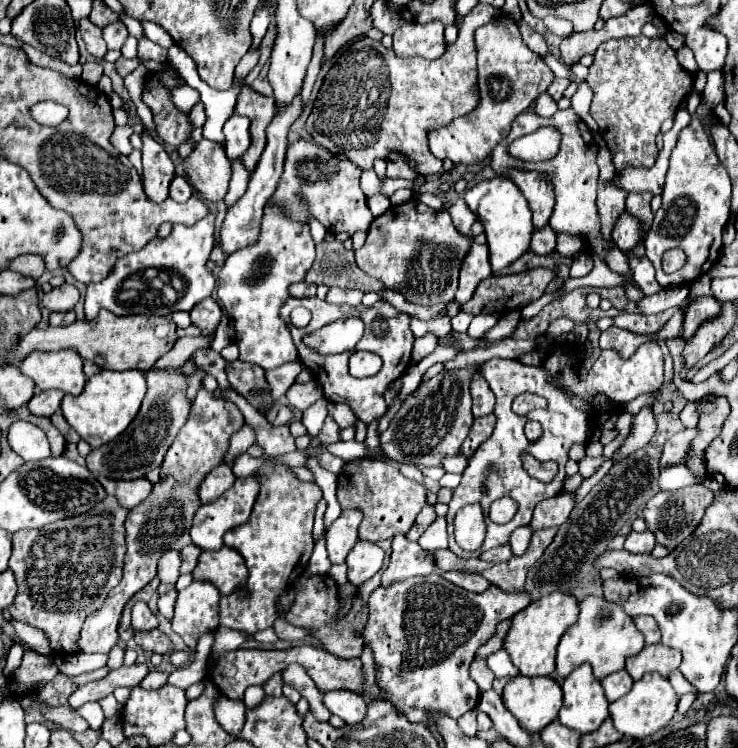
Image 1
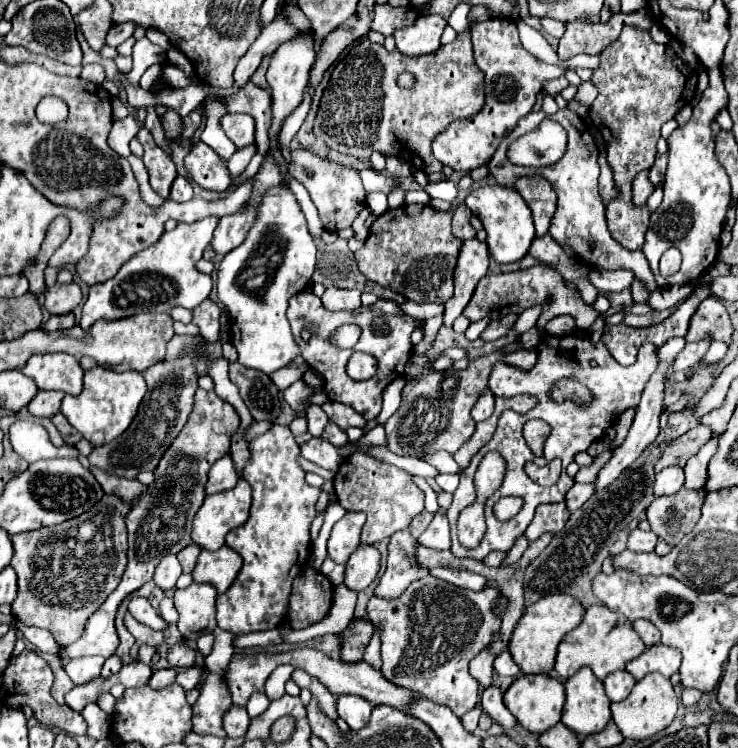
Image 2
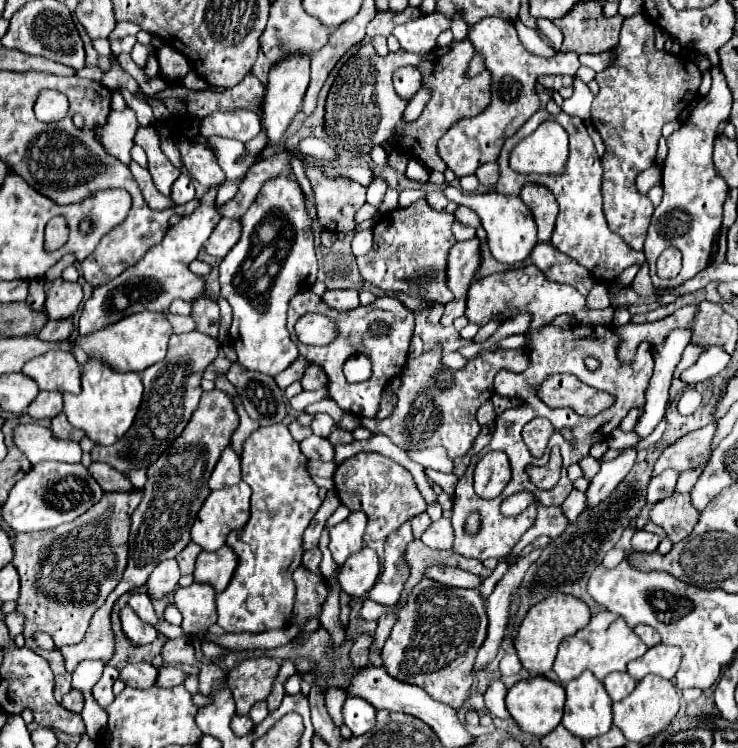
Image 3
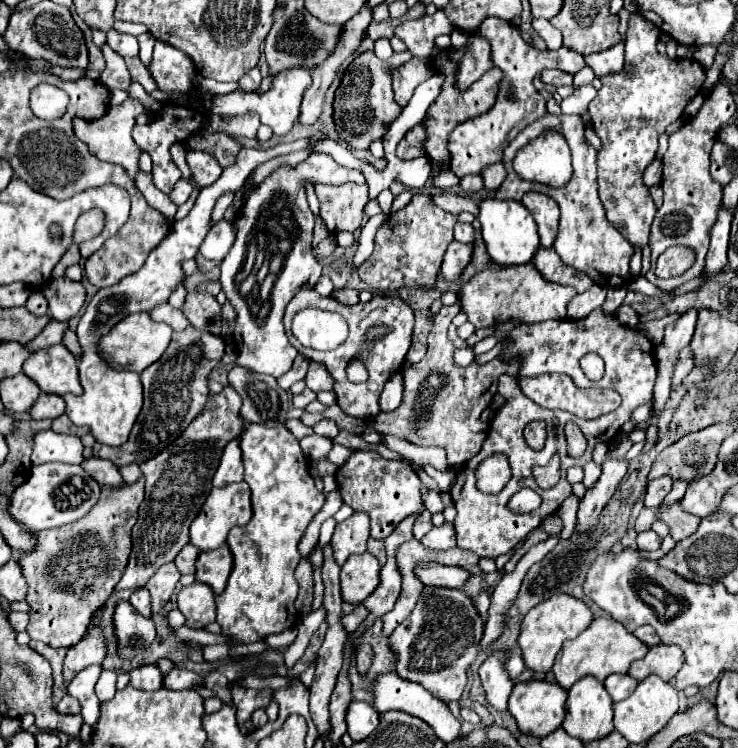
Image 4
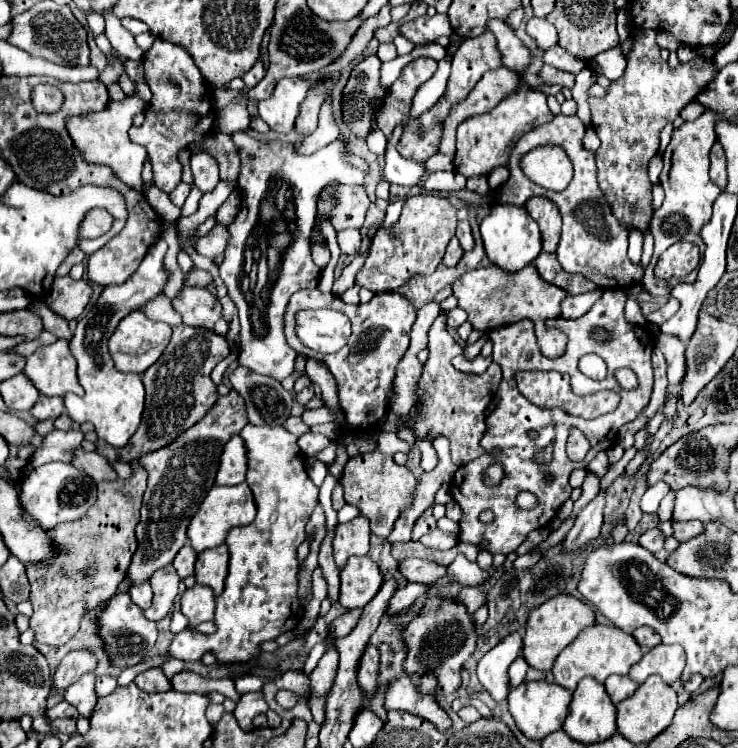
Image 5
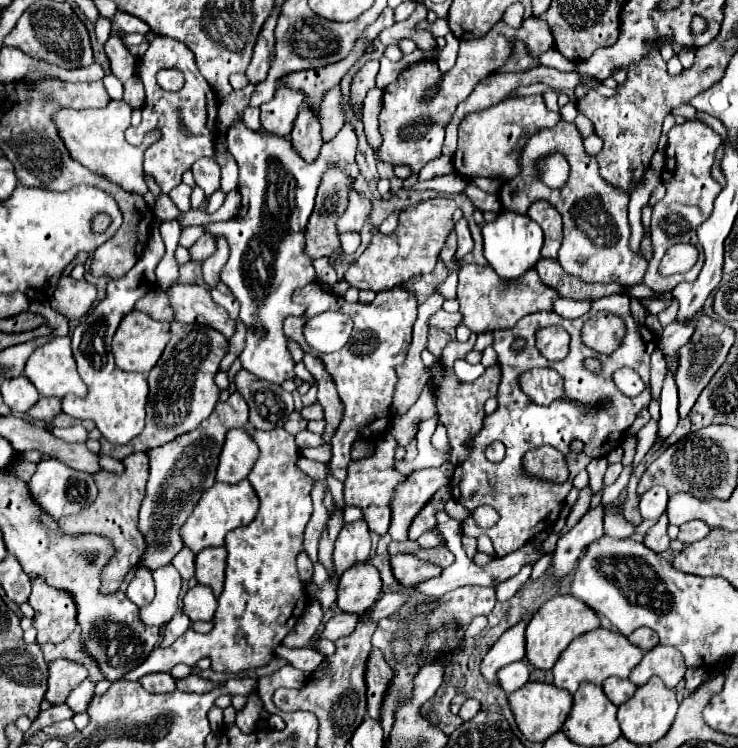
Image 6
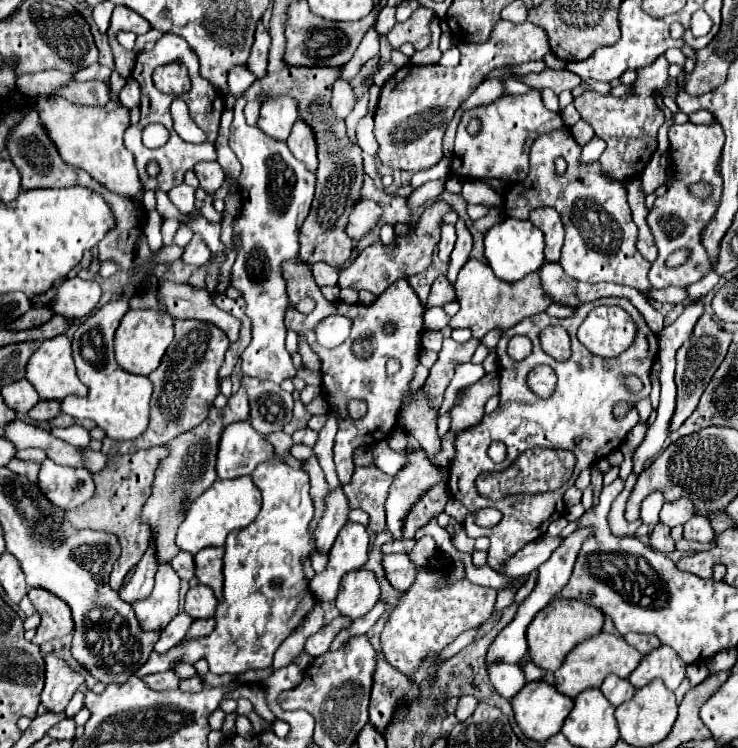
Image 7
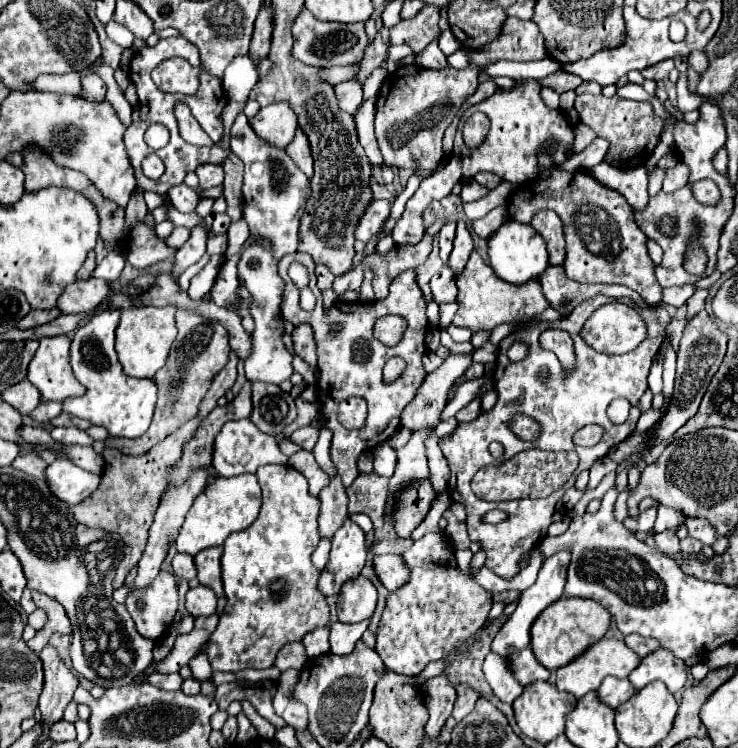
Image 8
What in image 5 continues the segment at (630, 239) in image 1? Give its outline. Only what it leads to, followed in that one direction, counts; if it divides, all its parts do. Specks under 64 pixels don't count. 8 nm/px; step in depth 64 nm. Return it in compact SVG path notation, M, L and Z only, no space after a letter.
M634 28L632 48L628 52L628 66L622 78L610 82L606 96L588 98L592 110L592 128L602 140L596 150L598 184L608 200L612 214L624 228L648 232L652 220L652 194L648 180L648 162L658 152L660 132L666 124L680 116L680 110L690 104L716 76L716 66L712 60L696 56L686 64L670 68L666 60L660 58L660 48L656 44L656 30Z

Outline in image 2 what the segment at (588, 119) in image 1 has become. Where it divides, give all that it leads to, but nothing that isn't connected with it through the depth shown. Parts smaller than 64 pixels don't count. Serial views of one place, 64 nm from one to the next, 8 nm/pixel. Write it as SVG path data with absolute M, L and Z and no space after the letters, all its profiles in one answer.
M586 81L582 82L577 88L577 93L574 99L584 106L591 106L597 96L597 88L592 84L592 82Z

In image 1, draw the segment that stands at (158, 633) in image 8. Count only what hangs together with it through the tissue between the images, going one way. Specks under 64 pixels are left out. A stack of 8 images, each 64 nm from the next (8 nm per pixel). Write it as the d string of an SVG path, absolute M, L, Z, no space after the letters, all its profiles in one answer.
M166 550L160 556L160 562L158 562L158 578L162 582L174 584L178 580L178 566L180 566L178 552L176 550Z

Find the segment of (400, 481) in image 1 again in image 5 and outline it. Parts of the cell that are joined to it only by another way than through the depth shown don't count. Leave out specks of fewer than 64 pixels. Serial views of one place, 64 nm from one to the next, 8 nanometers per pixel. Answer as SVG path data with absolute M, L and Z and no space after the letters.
M382 434L378 448L370 454L352 456L340 476L340 484L344 488L344 500L356 506L362 512L362 516L370 520L372 534L376 534L378 538L386 538L392 532L394 522L400 518L400 514L412 506L416 484L418 484L416 476L410 472L408 466L398 466L392 460L392 452L396 450L398 448L396 448L394 434L390 440Z

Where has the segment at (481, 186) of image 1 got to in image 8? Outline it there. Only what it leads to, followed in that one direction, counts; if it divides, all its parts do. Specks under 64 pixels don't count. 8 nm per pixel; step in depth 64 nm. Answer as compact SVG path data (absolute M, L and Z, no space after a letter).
M514 220L502 224L488 238L488 258L496 276L512 284L524 284L530 278L540 276L548 268L548 252L542 236L530 224L520 224Z

